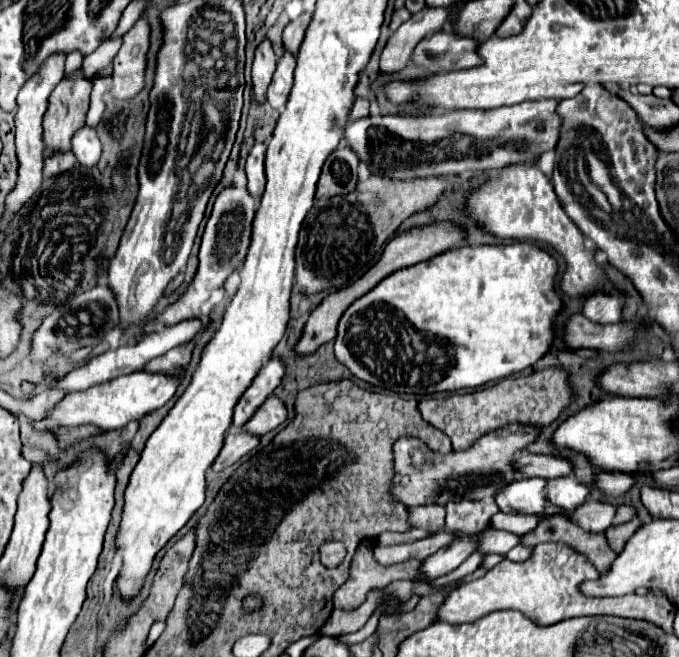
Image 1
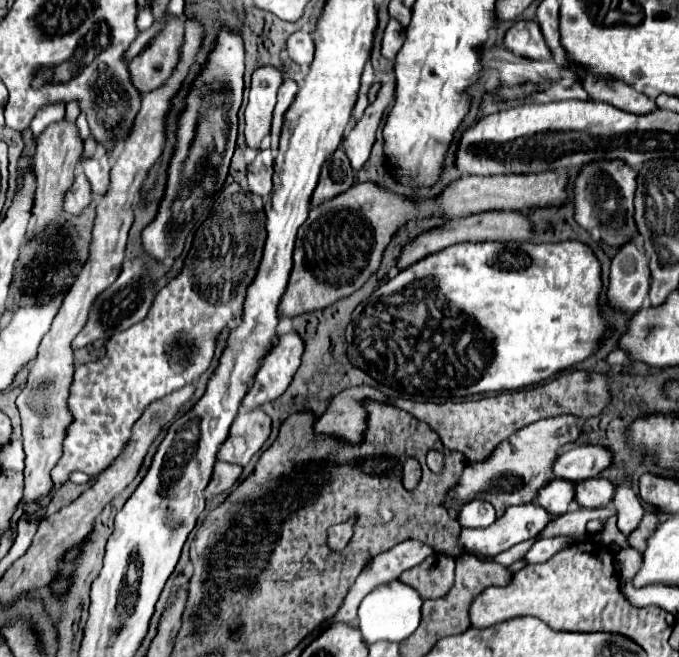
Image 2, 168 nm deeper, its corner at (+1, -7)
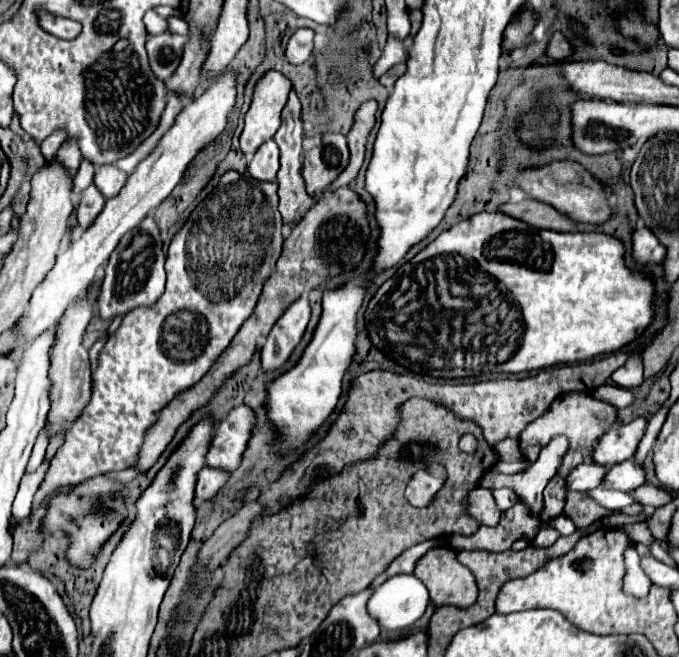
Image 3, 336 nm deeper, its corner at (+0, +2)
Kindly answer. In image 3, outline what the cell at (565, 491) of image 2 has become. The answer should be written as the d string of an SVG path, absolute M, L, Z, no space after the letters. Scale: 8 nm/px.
M586 461L586 463L578 465L576 469L572 469L566 483L568 483L570 491L590 491L590 489L596 489L598 485L602 485L606 473L608 473L606 465Z

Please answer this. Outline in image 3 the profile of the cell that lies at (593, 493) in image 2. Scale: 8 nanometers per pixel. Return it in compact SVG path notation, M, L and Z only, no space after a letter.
M622 461L610 467L608 475L604 477L604 485L608 489L620 489L620 491L632 491L642 483L646 483L646 471L636 461Z

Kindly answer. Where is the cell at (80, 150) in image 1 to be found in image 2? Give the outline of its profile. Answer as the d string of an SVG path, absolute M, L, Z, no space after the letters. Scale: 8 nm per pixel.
M95 156L83 158L81 160L81 170L91 184L91 190L99 196L105 194L105 190L109 186L109 170L111 170L111 166L107 164L107 158L105 156L103 156L103 160L99 160Z

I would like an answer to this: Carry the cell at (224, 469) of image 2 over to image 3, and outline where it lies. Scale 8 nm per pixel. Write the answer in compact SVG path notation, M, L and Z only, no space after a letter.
M204 467L204 469L198 473L194 497L196 497L198 501L208 501L208 499L212 499L212 497L220 491L220 487L224 487L226 481L228 481L228 473L220 471L220 469Z

